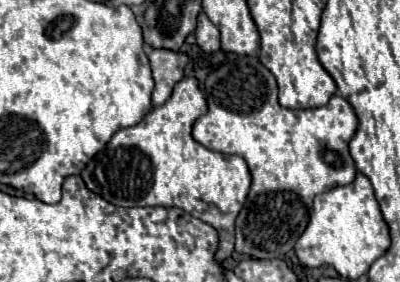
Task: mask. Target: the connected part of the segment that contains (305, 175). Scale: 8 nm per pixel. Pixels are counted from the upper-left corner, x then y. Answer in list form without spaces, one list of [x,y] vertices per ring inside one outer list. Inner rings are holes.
[[[229,56],[223,64],[213,68],[205,80],[205,98],[209,110],[193,124],[193,138],[209,150],[243,156],[253,178],[249,196],[237,216],[235,250],[255,258],[279,258],[295,246],[297,238],[307,228],[313,198],[335,186],[347,186],[357,176],[349,156],[349,140],[357,130],[357,114],[343,96],[333,96],[319,108],[283,108],[277,100],[275,76],[257,56]]]

